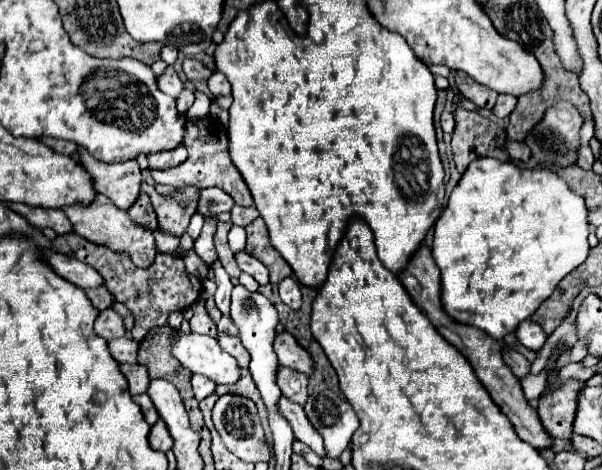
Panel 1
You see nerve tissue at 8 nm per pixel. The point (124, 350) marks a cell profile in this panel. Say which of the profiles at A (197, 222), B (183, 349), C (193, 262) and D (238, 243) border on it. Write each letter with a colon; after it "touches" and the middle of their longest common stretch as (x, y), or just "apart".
A: apart
B: apart
C: apart
D: apart

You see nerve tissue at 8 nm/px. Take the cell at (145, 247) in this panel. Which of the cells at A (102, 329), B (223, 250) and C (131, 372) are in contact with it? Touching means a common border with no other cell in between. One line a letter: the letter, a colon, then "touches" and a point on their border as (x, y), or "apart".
A: apart
B: apart
C: apart

